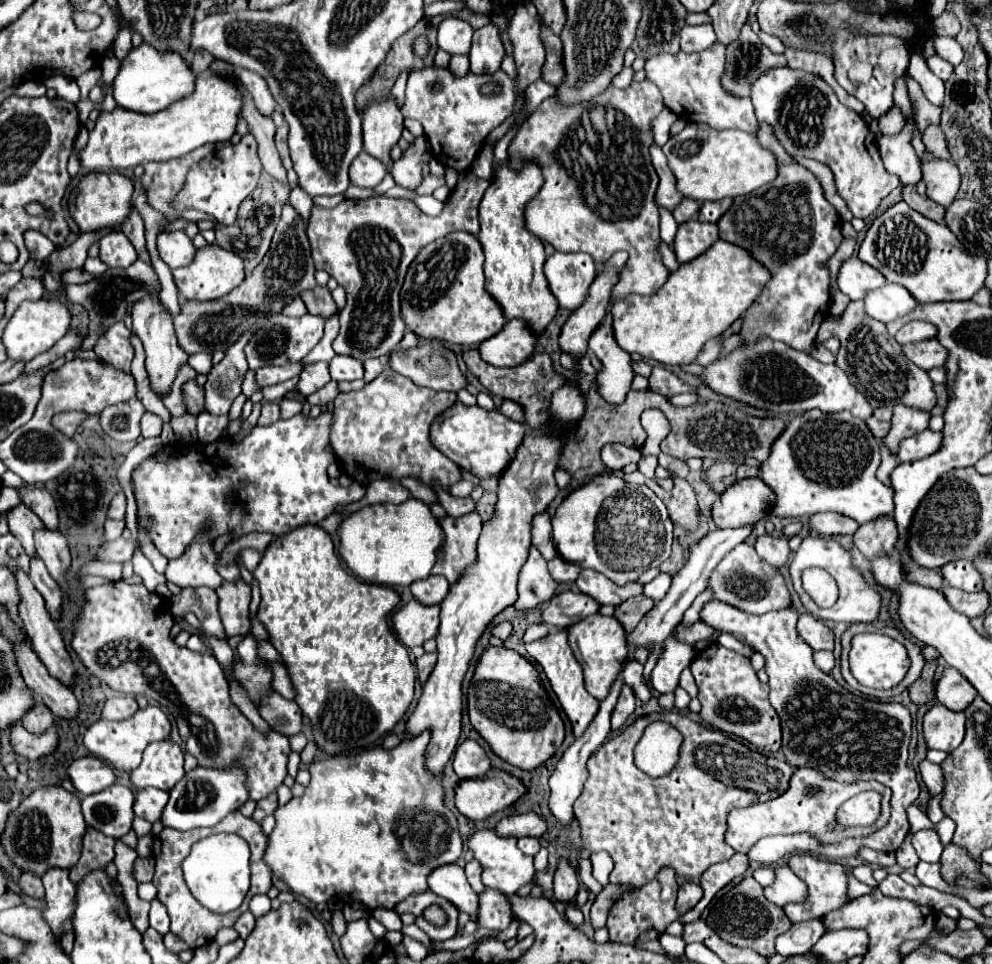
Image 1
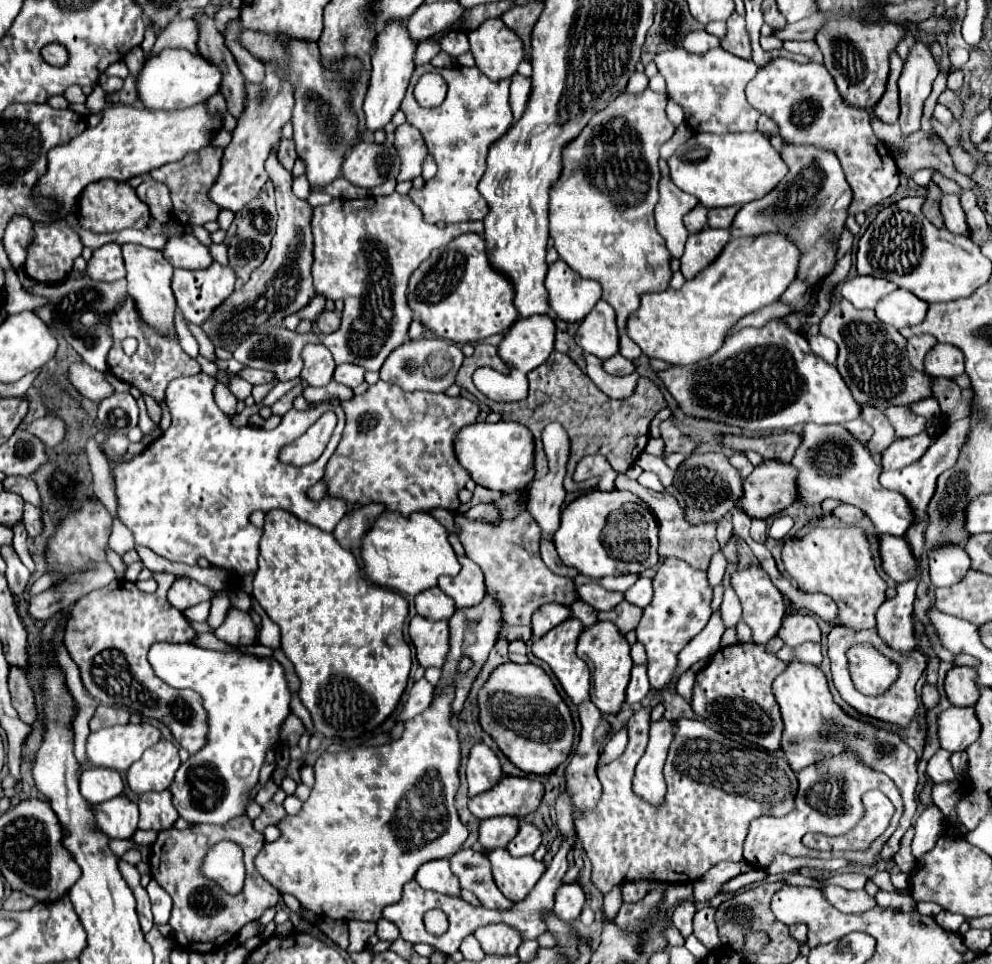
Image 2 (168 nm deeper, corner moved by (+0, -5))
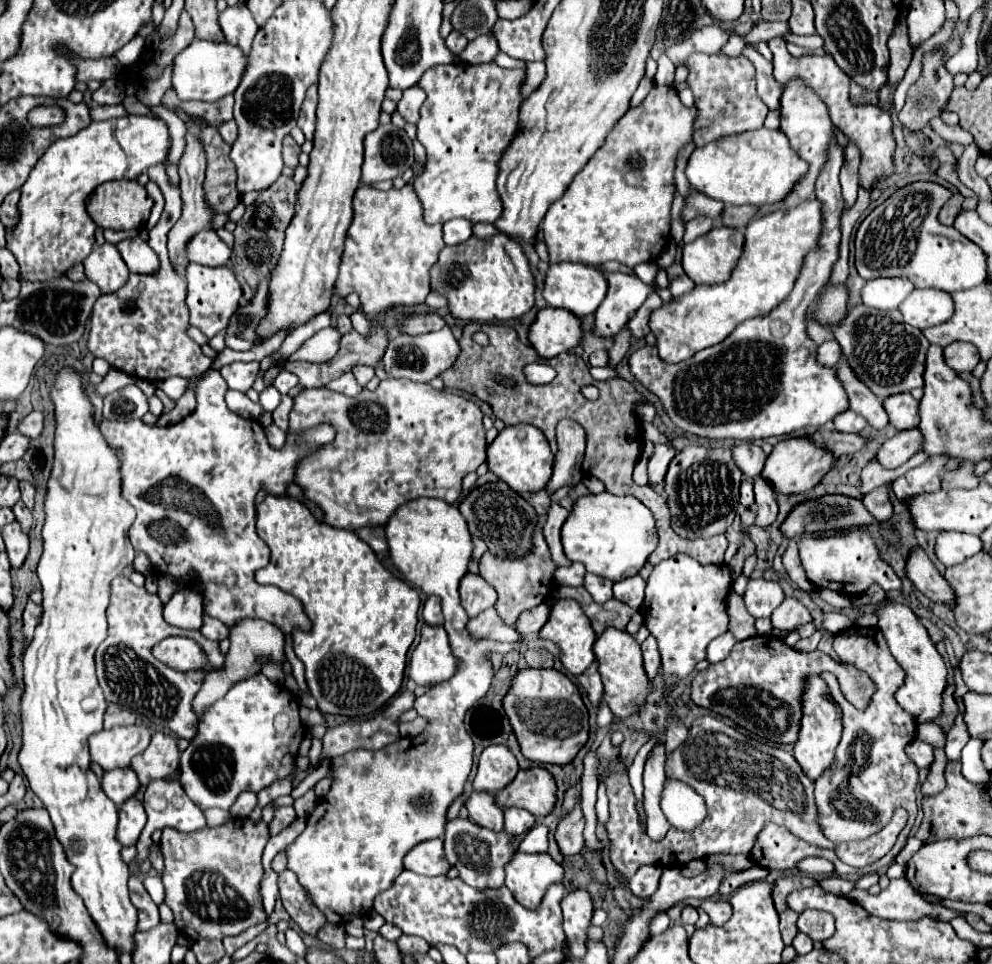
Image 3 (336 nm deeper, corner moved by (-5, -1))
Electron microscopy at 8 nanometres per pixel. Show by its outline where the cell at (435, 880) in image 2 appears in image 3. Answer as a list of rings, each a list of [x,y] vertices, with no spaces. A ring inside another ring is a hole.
[[[428,839],[426,843],[418,843],[418,847],[412,847],[408,855],[404,857],[404,867],[418,873],[418,875],[446,875],[450,865],[444,857],[442,839]]]

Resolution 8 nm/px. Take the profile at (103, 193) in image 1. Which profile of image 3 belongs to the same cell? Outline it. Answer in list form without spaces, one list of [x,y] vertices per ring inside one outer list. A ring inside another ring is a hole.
[[[108,181],[96,187],[96,191],[88,199],[86,209],[98,227],[130,231],[130,229],[144,229],[144,225],[148,223],[152,205],[154,201],[148,197],[146,189],[138,181]]]

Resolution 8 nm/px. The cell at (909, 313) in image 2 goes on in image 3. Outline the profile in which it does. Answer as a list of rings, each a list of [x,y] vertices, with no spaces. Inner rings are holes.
[[[916,289],[910,299],[900,305],[906,323],[918,329],[934,327],[954,315],[954,301],[950,293],[938,289]]]

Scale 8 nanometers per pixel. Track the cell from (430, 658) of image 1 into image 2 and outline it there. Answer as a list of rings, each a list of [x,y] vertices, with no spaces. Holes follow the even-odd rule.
[[[421,677],[421,679],[415,681],[415,685],[411,687],[409,699],[407,699],[407,703],[405,703],[405,709],[403,709],[403,713],[399,713],[397,719],[399,719],[399,721],[407,721],[407,719],[411,719],[413,715],[419,715],[421,711],[425,711],[425,709],[429,707],[431,699],[433,699],[433,685],[431,685],[425,677]]]

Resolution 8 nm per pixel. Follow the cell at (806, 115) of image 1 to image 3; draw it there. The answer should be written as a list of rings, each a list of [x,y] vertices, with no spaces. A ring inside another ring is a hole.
[[[774,37],[768,41],[768,47],[774,55],[774,77],[778,83],[786,85],[788,79],[800,77],[806,81],[806,85],[814,87],[814,91],[822,97],[822,101],[828,105],[830,119],[838,129],[856,141],[856,145],[862,151],[862,165],[860,165],[860,187],[872,189],[872,183],[878,177],[890,177],[894,173],[892,167],[892,155],[894,155],[894,137],[892,137],[892,121],[886,111],[882,111],[876,105],[854,105],[848,95],[848,75],[834,63],[830,55],[824,57],[800,57],[794,59],[786,49],[784,37]]]

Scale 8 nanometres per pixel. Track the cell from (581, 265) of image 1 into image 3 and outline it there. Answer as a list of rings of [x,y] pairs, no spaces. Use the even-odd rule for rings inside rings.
[[[580,263],[552,265],[546,275],[544,299],[550,307],[566,309],[578,317],[590,315],[606,297],[604,275]]]

